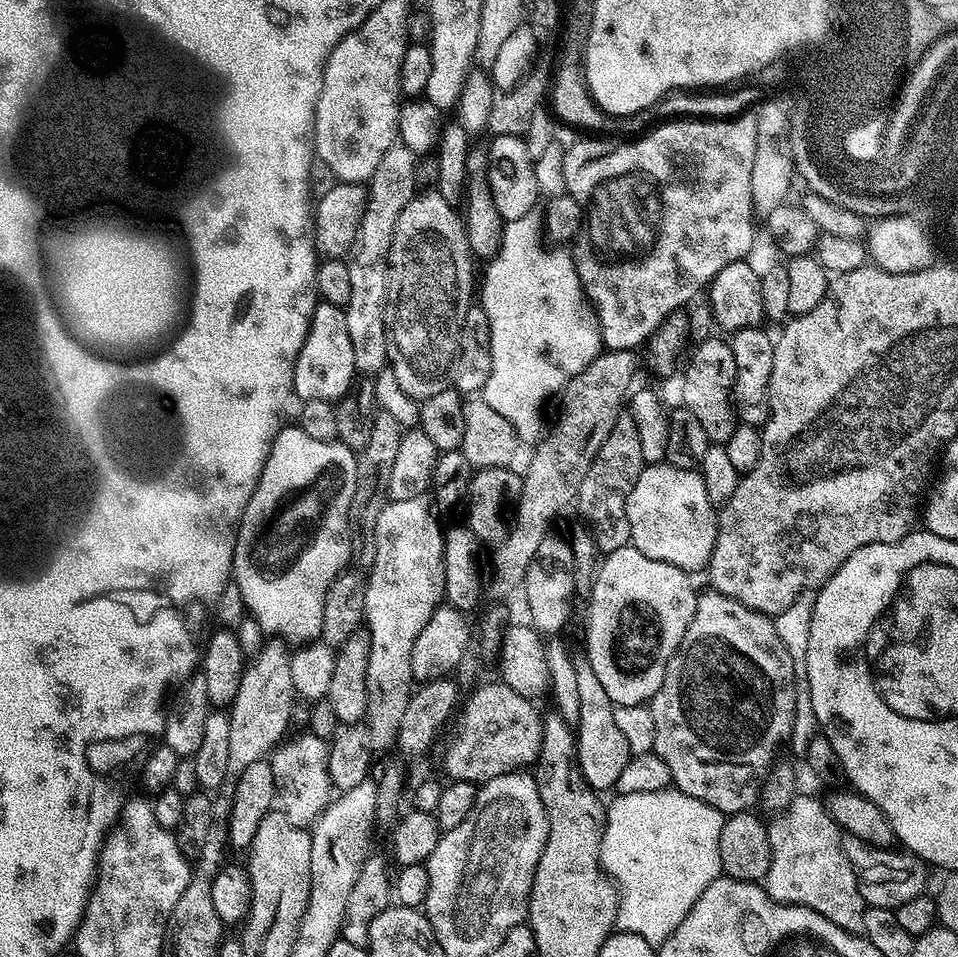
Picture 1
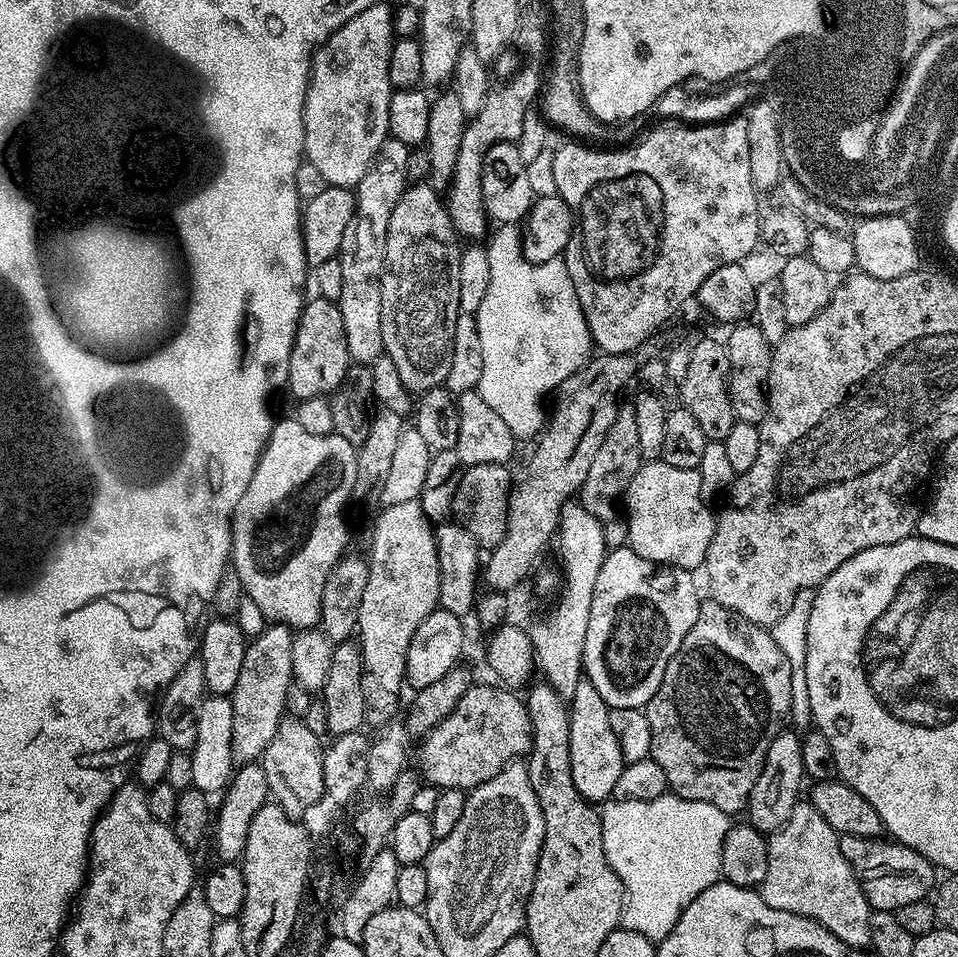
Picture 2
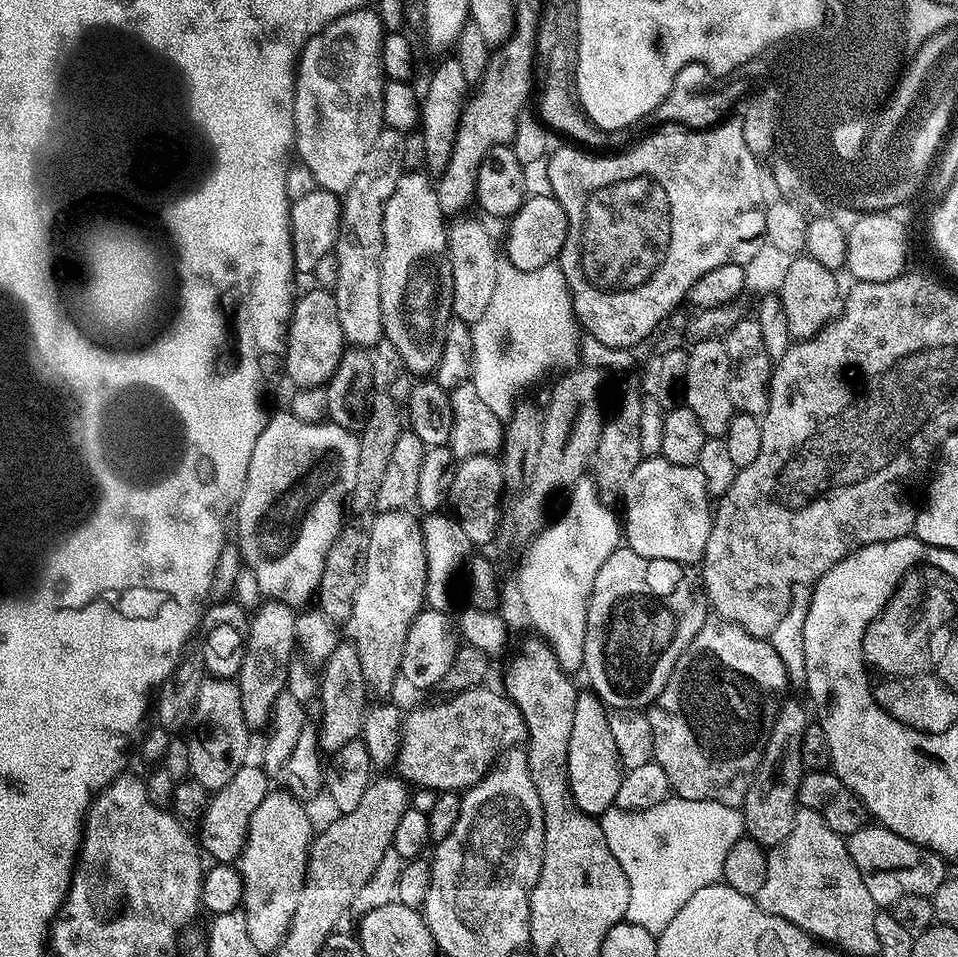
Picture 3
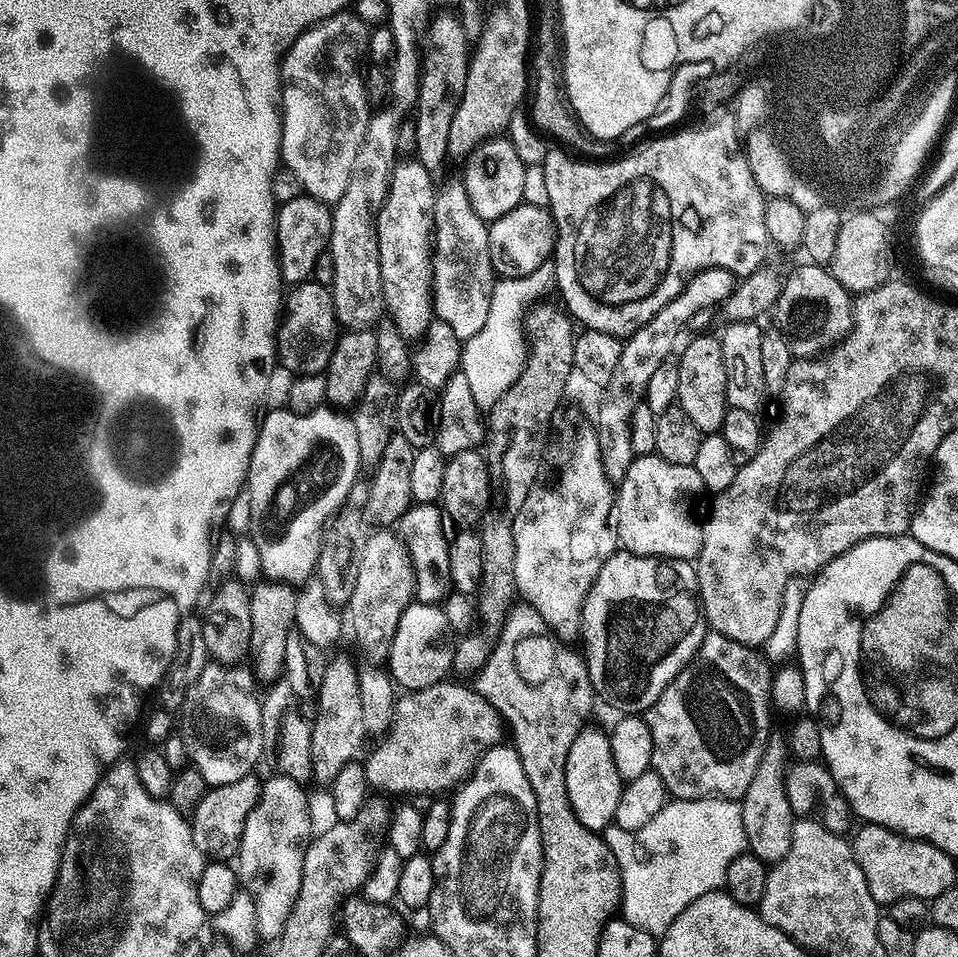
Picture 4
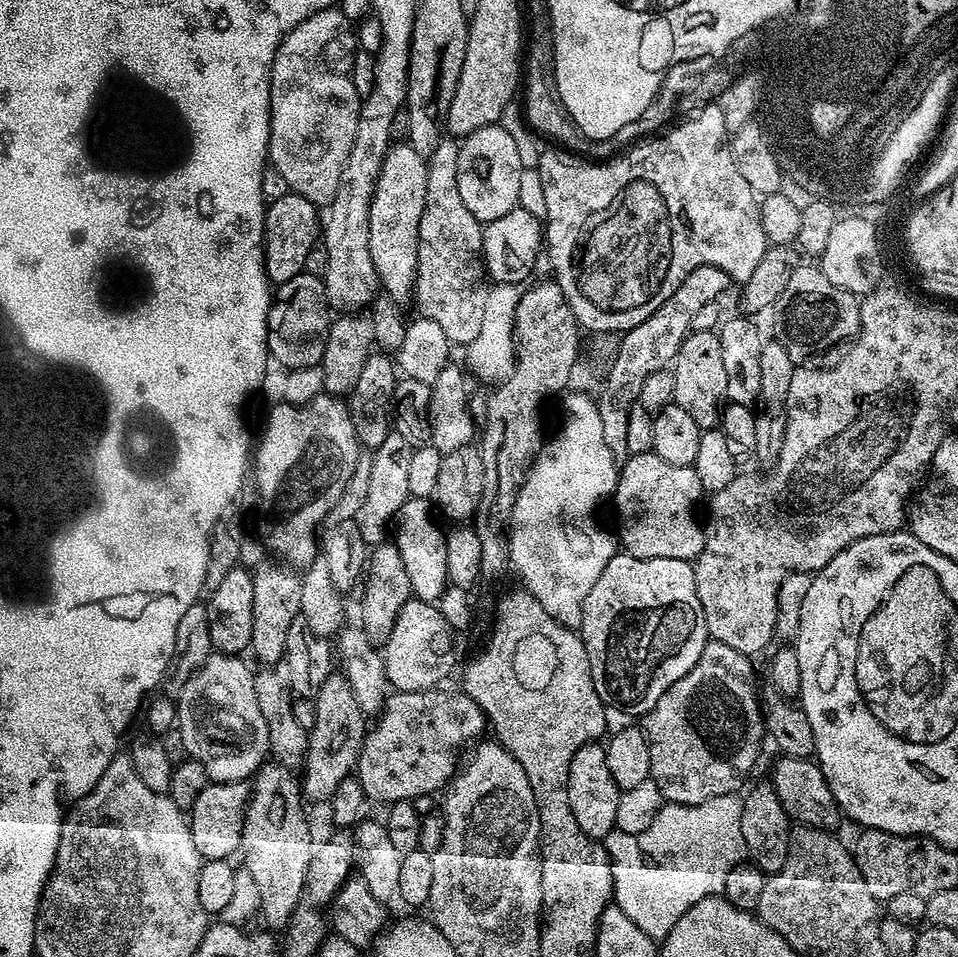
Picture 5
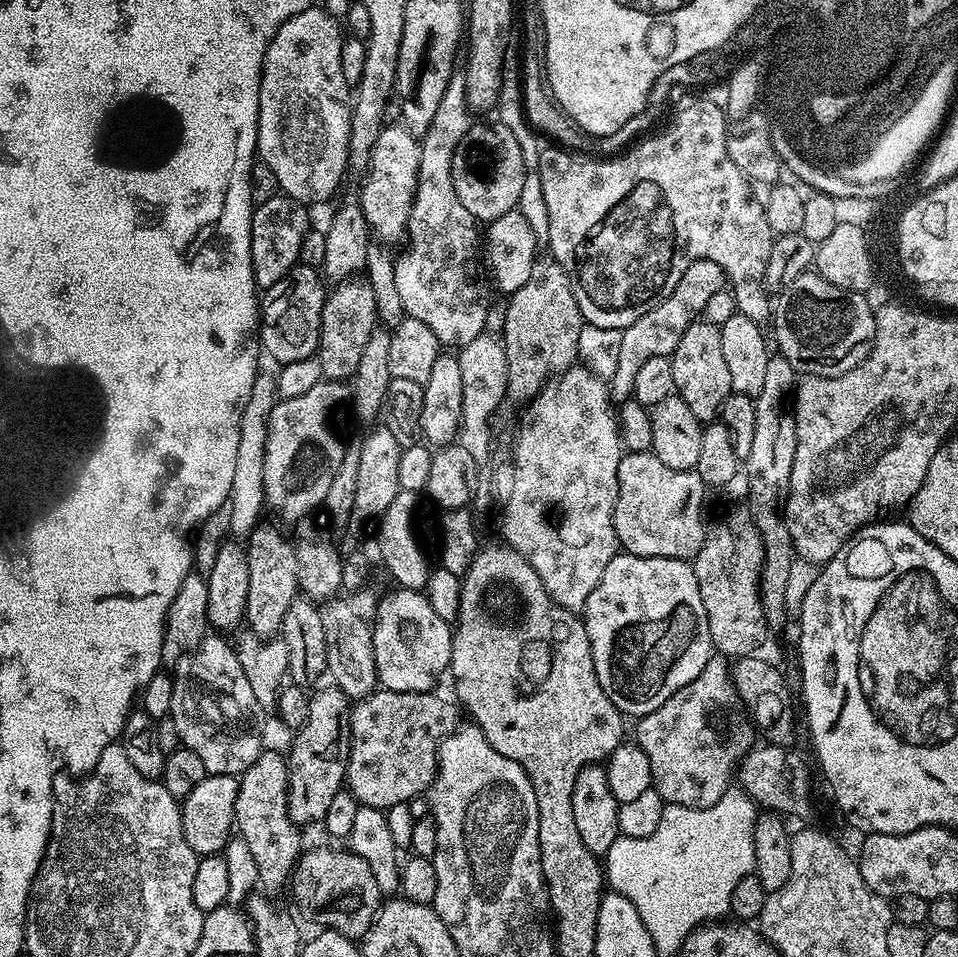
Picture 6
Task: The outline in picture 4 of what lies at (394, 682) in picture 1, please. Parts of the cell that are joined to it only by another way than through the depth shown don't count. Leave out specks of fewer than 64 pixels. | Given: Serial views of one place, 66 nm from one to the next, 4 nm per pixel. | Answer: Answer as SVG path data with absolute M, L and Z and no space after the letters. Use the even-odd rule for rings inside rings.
M376 530L371 533L362 553L358 582L348 604L342 608L346 632L360 643L364 656L373 665L387 661L402 614L414 603L416 574L408 547L395 531Z

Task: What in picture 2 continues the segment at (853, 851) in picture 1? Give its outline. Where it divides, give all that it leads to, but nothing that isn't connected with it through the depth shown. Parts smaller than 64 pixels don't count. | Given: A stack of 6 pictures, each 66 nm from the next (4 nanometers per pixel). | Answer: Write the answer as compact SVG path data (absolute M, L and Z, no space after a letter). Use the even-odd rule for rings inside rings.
M841 836L840 845L846 862L850 862L854 874L860 880L869 908L875 911L895 912L909 902L925 899L933 891L934 865L922 858L922 854L910 850L904 844L897 844L888 838L871 840L857 836Z

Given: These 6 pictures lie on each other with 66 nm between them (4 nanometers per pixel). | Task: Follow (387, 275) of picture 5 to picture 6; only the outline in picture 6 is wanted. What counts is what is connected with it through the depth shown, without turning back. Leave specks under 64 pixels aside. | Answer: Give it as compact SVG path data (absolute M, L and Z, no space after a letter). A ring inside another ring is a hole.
M389 123L381 127L378 142L374 142L374 150L368 159L368 170L362 176L364 185L358 197L369 233L381 244L396 246L399 240L405 239L418 183L419 161L420 140L412 136L403 123Z

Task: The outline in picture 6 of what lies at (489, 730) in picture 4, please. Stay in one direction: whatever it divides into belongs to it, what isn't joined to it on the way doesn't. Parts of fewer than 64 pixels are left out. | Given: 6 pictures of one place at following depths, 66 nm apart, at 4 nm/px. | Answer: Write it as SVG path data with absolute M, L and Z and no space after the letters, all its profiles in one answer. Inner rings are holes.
M386 688L375 690L351 705L350 754L344 779L347 791L352 793L357 805L386 810L390 806L415 801L415 796L423 797L432 787L436 781L436 758L440 754L440 743L456 731L462 720L457 705L451 699L443 700L436 695L435 691L395 692Z

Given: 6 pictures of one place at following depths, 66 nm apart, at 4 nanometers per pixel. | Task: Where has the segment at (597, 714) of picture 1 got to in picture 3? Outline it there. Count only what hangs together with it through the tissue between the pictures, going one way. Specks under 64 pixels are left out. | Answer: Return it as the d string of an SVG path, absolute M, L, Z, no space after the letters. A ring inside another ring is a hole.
M591 690L581 691L574 702L574 722L570 725L568 747L568 781L574 802L587 816L599 818L607 808L613 807L618 794L622 769L618 750L614 750L614 737L610 734L609 709Z

